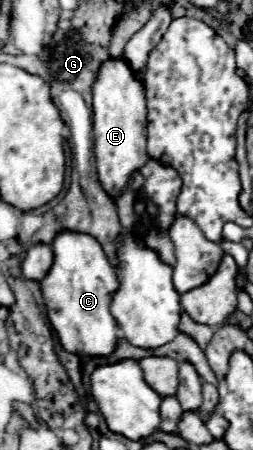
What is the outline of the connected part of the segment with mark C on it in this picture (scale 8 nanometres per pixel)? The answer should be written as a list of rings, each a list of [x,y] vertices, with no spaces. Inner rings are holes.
[[[60,233],[52,243],[54,265],[40,281],[46,315],[64,351],[82,357],[108,357],[118,345],[118,325],[110,313],[112,295],[118,291],[116,269],[92,237]]]

